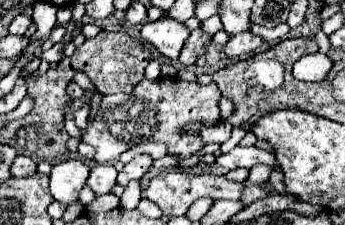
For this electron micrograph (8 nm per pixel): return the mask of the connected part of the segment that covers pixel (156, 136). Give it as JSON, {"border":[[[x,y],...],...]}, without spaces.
{"border":[[[179,77],[147,81],[143,79],[131,93],[115,93],[103,95],[101,105],[93,119],[87,121],[87,127],[81,131],[81,139],[95,149],[95,161],[107,163],[119,159],[123,151],[129,149],[129,133],[131,137],[145,137],[153,141],[163,141],[171,155],[189,157],[197,153],[203,143],[199,135],[181,133],[181,129],[191,121],[201,121],[205,125],[213,125],[219,121],[219,99],[221,91],[215,83],[199,85],[181,81]]]}

